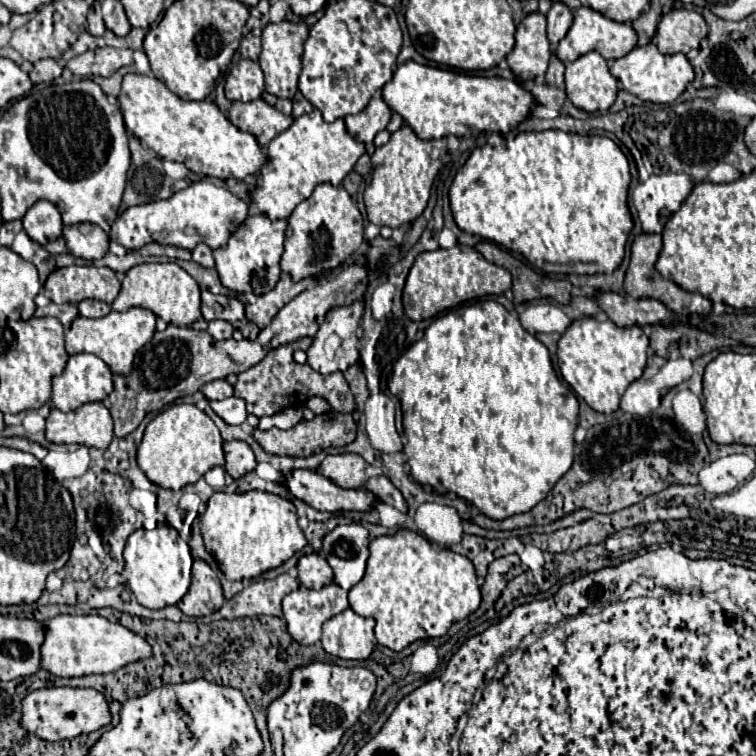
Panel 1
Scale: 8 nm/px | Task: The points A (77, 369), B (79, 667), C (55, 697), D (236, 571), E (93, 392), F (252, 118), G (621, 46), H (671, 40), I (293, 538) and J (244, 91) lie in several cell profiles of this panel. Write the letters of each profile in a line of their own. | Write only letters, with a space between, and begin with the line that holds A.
A E
B
C
D I
F
G
H
J

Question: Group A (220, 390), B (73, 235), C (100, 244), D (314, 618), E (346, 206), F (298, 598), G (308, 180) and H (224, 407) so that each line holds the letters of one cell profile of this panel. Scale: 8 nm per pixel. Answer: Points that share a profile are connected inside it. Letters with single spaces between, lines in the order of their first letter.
A
B C
D F
E
G
H

